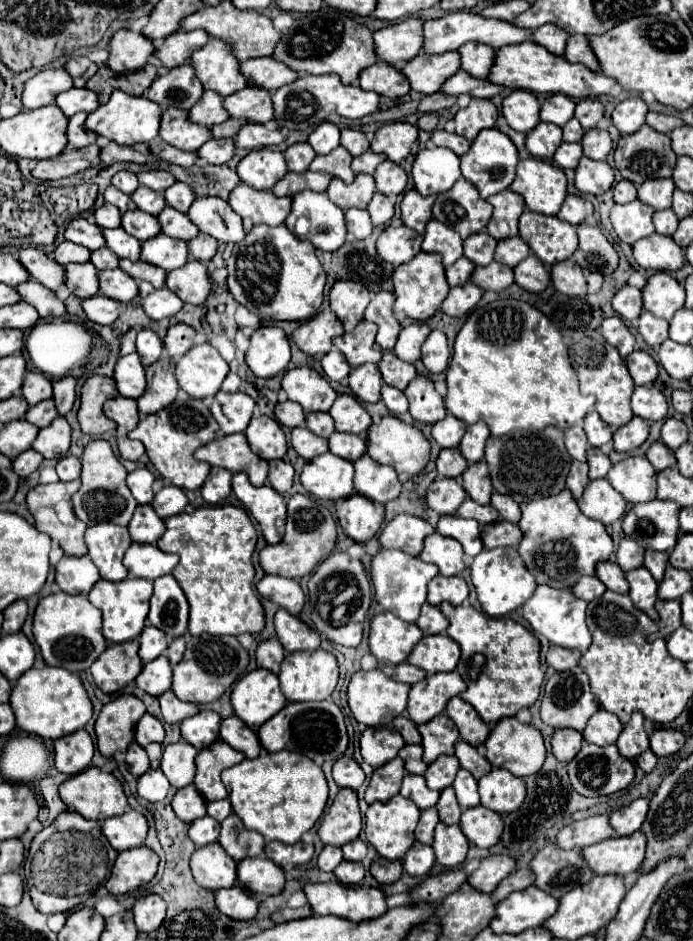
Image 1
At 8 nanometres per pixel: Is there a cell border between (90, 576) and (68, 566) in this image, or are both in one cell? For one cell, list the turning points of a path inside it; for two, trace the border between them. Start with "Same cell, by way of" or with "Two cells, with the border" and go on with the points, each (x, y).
Same cell, by way of (79, 566)

